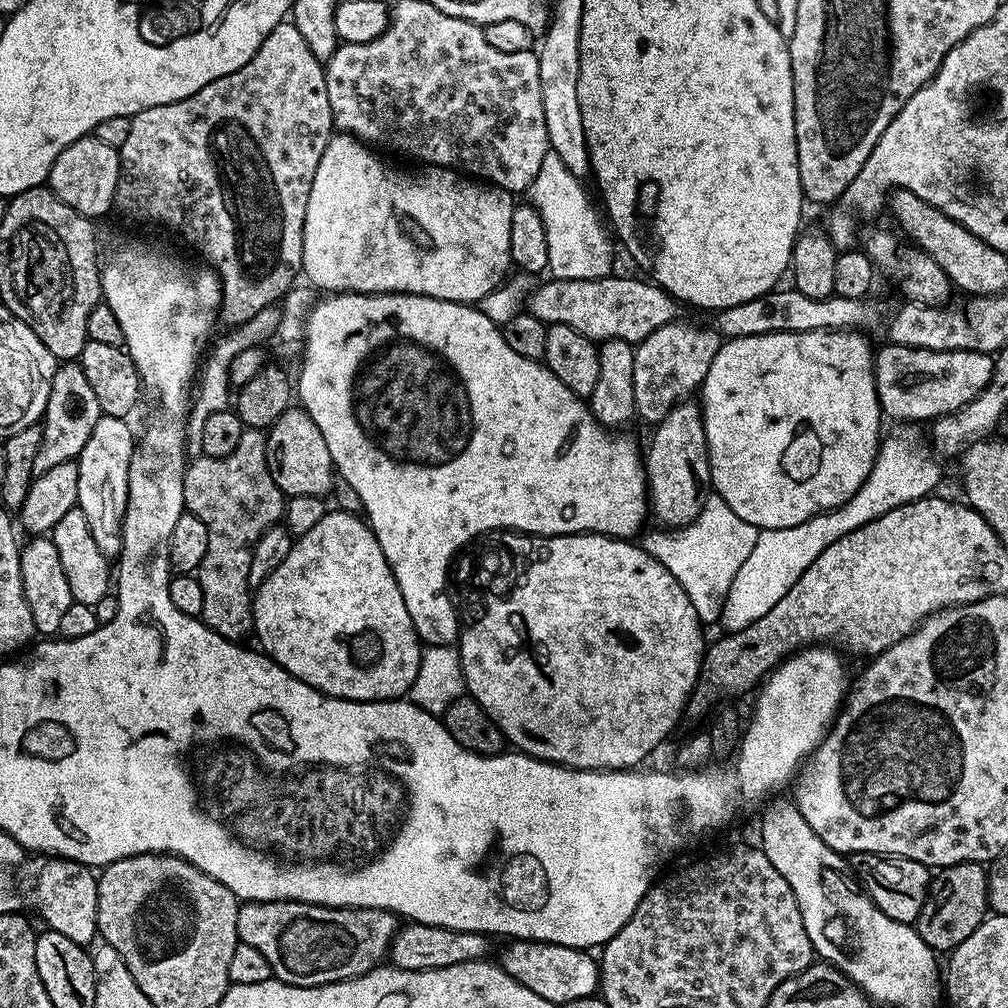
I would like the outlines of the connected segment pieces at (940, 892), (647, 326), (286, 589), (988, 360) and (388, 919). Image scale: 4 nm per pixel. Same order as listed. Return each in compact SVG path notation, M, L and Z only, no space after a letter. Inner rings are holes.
M954 864L951 868L939 869L932 877L928 897L915 922L917 934L937 953L948 954L958 947L989 915L988 872L984 864Z
M603 276L597 280L554 280L545 279L545 284L537 283L528 295L526 301L526 311L534 318L538 318L543 324L561 324L570 326L570 330L578 330L586 338L593 342L601 342L610 339L624 339L630 345L637 345L641 340L645 340L654 330L662 326L673 323L677 319L677 301L672 299L672 295L665 288L648 278L635 280L632 276Z
M329 510L306 534L295 537L290 554L255 589L252 597L252 626L255 639L260 639L259 647L278 666L282 666L294 678L306 682L306 686L314 686L327 696L343 700L398 700L407 697L412 691L412 683L418 674L422 641L414 630L414 622L410 622L410 610L406 610L406 602L402 602L402 590L398 590L398 582L386 562L386 554L382 554L382 546L378 546L378 538L359 515L341 510Z
M885 343L885 348L875 353L876 389L880 410L885 417L893 416L896 422L931 422L937 416L958 410L970 403L990 382L993 357L986 352L939 352L925 348L911 348L901 344Z
M271 900L270 902L244 902L238 914L239 943L254 946L270 962L272 974L283 984L299 988L317 988L323 984L336 984L339 980L352 980L372 968L385 963L396 936L398 917L394 912L377 908L331 908L321 904L303 904L297 900Z

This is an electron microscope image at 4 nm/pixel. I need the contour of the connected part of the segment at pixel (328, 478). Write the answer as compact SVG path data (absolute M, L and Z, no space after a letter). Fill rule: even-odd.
M289 406L266 432L266 462L270 466L270 478L284 491L285 497L298 494L327 497L332 490L334 465L322 430L314 426L314 418L303 407Z

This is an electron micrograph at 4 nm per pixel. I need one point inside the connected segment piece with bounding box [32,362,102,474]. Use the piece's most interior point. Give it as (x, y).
(71, 413)

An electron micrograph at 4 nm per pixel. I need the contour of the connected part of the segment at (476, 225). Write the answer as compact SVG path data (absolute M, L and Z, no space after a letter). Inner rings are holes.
M334 134L328 139L326 150L322 150L322 162L314 174L314 186L310 186L310 202L306 202L304 219L304 263L303 275L308 275L312 284L317 284L328 294L342 292L409 292L415 296L433 296L439 300L455 300L458 304L479 302L486 294L499 288L513 267L510 254L510 222L514 207L513 193L496 185L481 182L468 174L461 174L455 168L438 168L435 166L416 166L413 172L403 172L400 168L387 168L371 147L351 135Z

